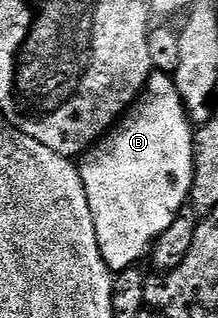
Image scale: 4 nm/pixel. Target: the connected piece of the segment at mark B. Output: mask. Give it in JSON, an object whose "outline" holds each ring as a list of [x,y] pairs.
{"outline":[[[155,70],[122,119],[81,157],[80,171],[84,190],[88,194],[88,206],[92,210],[92,222],[96,226],[100,254],[111,273],[135,267],[138,259],[141,256],[143,259],[154,247],[160,234],[172,226],[178,212],[187,203],[194,181],[194,133],[173,75]]]}

